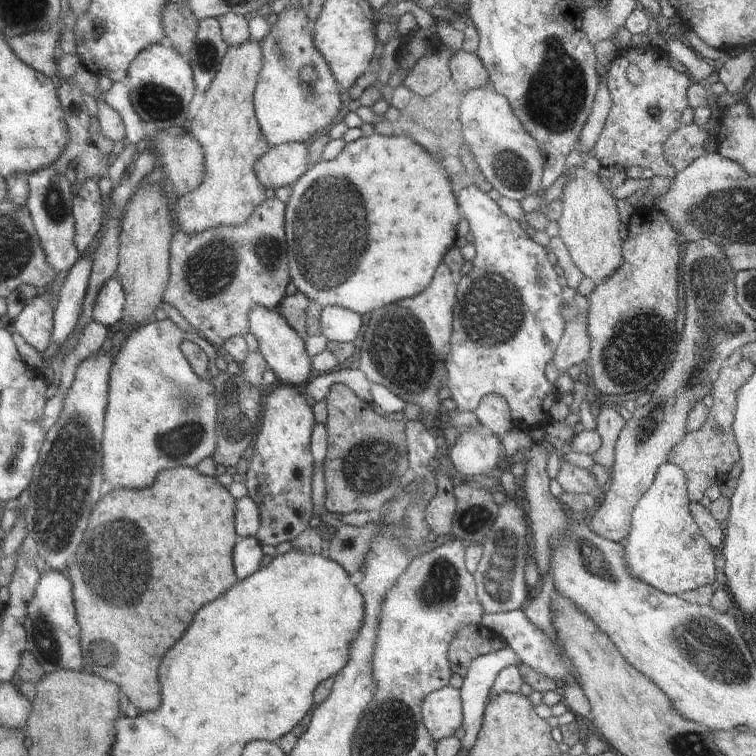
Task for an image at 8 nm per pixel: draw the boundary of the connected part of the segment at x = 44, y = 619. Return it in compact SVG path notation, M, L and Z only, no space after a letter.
M47 567L43 573L37 597L30 605L27 630L29 631L29 652L36 655L48 673L62 669L75 672L86 670L85 652L82 644L82 626L76 610L75 584L67 572Z

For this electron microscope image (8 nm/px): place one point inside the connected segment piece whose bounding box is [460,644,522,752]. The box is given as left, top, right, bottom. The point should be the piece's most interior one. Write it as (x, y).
(476, 690)

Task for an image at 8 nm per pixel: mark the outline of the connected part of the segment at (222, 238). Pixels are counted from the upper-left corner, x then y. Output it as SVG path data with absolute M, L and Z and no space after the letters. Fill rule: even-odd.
M278 197L268 198L265 201L257 204L252 214L244 221L236 226L231 227L216 227L213 229L206 229L201 233L186 234L182 229L178 229L174 240L172 253L173 256L170 261L170 270L172 274L171 281L169 282L165 299L168 304L171 304L176 310L184 316L184 318L198 330L202 336L206 337L208 341L213 342L214 346L222 346L229 338L233 336L246 336L249 333L247 316L249 310L254 305L264 305L267 307L277 308L280 300L286 295L286 286L290 284L291 276L289 273L289 262L287 259L287 244L285 237L285 208L286 204L279 200Z

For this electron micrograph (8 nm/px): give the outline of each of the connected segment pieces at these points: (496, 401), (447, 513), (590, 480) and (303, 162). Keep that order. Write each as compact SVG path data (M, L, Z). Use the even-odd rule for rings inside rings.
M492 393L482 397L475 414L485 430L497 436L504 436L514 427L510 407L502 395Z
M439 474L436 479L438 492L426 505L425 518L428 520L430 532L438 536L450 534L455 513L454 484L456 480L446 474Z
M570 462L560 465L556 479L562 486L563 492L572 494L588 493L594 498L601 492L590 470L583 469Z
M282 143L270 146L269 152L253 166L258 182L274 191L292 185L309 170L309 152L305 143Z

